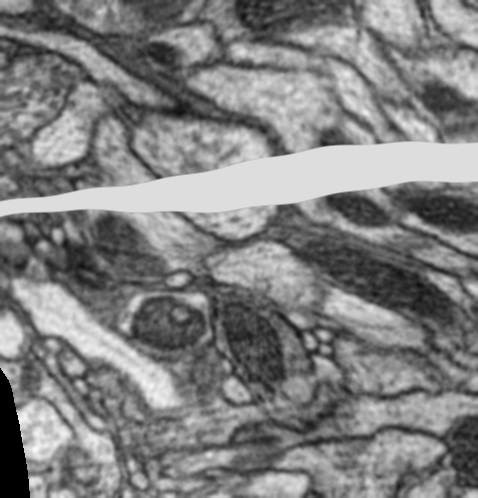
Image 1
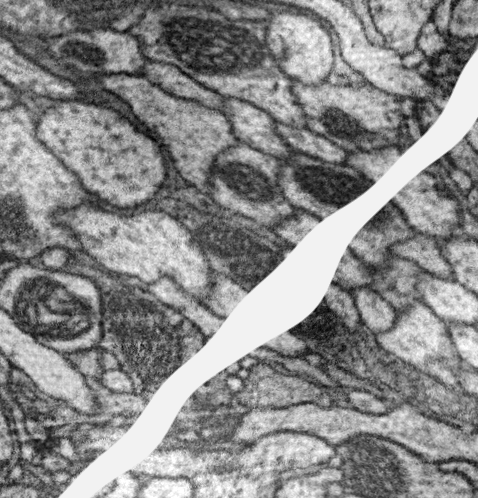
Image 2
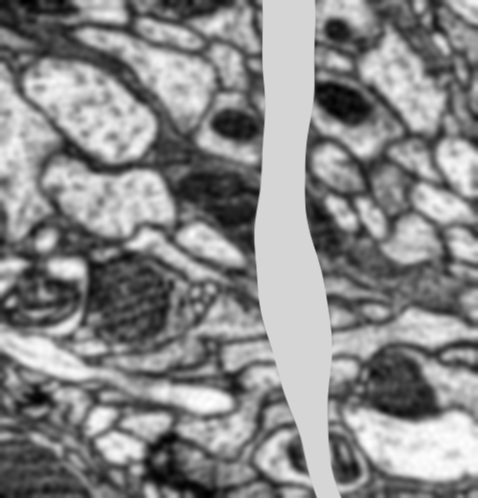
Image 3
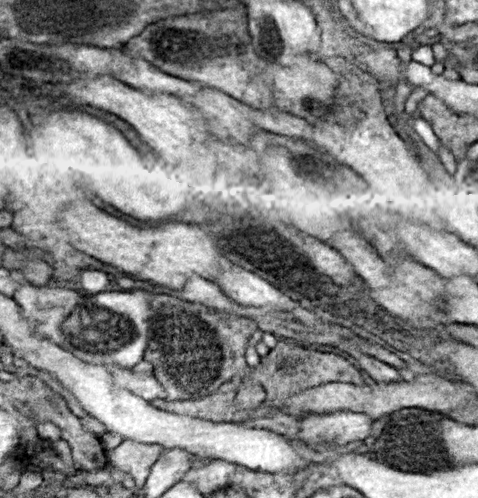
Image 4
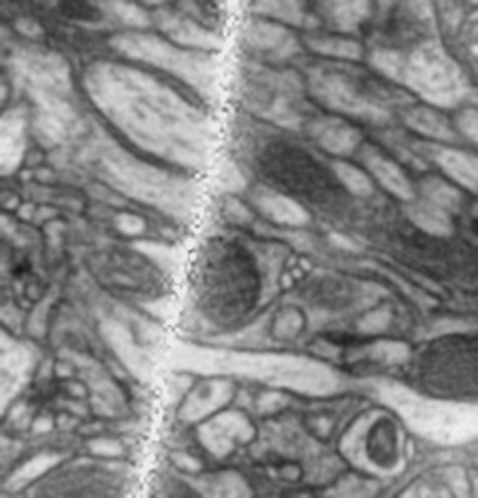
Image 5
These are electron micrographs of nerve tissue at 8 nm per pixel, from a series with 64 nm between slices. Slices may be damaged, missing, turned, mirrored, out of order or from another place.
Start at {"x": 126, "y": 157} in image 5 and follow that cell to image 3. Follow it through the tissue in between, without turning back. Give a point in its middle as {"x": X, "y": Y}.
{"x": 119, "y": 204}

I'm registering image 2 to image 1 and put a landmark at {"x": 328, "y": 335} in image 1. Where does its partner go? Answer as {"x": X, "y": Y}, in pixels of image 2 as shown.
{"x": 251, "y": 363}

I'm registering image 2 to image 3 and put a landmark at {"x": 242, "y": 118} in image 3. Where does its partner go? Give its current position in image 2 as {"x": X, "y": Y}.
{"x": 250, "y": 171}

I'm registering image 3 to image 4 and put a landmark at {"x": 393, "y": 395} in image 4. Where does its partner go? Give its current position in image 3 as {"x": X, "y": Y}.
{"x": 384, "y": 334}

